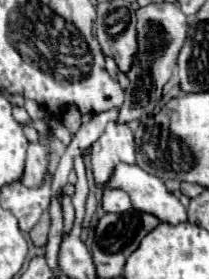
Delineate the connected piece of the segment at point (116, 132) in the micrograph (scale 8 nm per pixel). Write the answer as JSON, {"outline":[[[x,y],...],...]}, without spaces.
{"outline":[[[109,123],[91,147],[91,171],[97,187],[105,187],[119,163],[135,163],[135,141],[127,125]]]}

